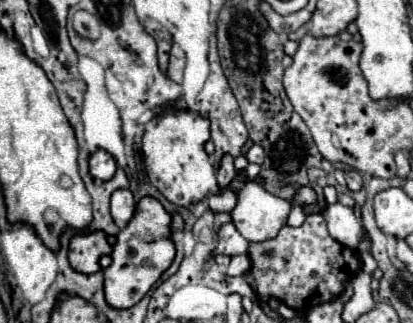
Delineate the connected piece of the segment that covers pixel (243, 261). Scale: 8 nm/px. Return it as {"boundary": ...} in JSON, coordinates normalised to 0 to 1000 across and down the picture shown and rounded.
{"boundary":[[[571,789],[571,796],[562,796],[547,845],[552,851],[591,851],[605,827],[610,827],[610,808],[600,789]]]}

